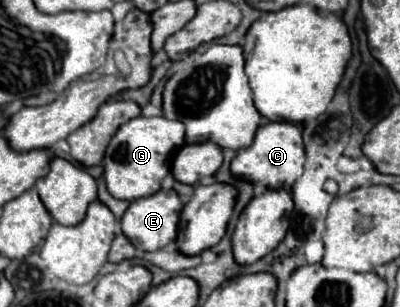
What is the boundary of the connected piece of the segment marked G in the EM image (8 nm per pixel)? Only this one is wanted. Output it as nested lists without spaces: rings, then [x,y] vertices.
[[[143,115],[127,121],[111,137],[105,151],[103,177],[109,193],[125,201],[157,193],[161,189],[161,179],[169,175],[173,153],[183,145],[185,145],[185,125],[181,125],[181,121],[171,121],[167,117],[143,117]]]

